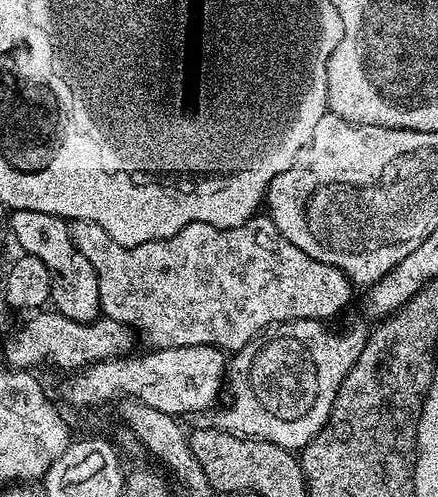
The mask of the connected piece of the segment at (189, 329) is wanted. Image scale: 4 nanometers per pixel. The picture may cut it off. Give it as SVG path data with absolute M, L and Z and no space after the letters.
M254 216L241 226L232 226L231 228L219 228L198 222L187 224L187 228L175 232L175 236L167 236L163 240L155 240L138 246L119 244L115 240L111 240L111 236L107 236L107 232L103 232L103 228L99 228L99 224L88 222L82 218L72 219L69 222L69 231L71 232L71 240L75 240L75 248L79 248L79 252L83 252L83 256L87 256L87 260L91 260L91 268L95 268L95 276L99 282L101 314L132 328L134 331L140 332L142 330L149 337L150 343L148 345L158 350L179 348L180 346L218 346L220 350L236 352L244 348L261 331L266 330L268 326L277 325L278 322L294 322L297 318L330 320L329 318L335 317L352 300L353 293L355 293L353 283L349 281L349 277L343 271L334 266L323 264L319 260L307 256L307 252L295 248L295 244L291 244L291 240L283 237L279 228L275 228L275 224L267 216Z

